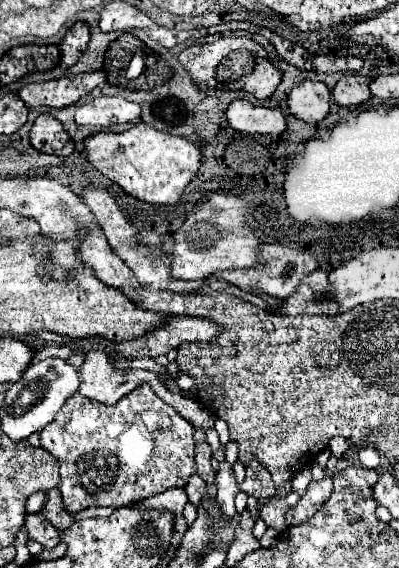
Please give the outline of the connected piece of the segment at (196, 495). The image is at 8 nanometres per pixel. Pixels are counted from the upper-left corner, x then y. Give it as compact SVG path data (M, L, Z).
M194 473L184 489L186 489L186 493L188 493L188 499L190 499L194 505L198 505L198 503L202 501L204 493L206 493L206 481L204 481L198 473Z

